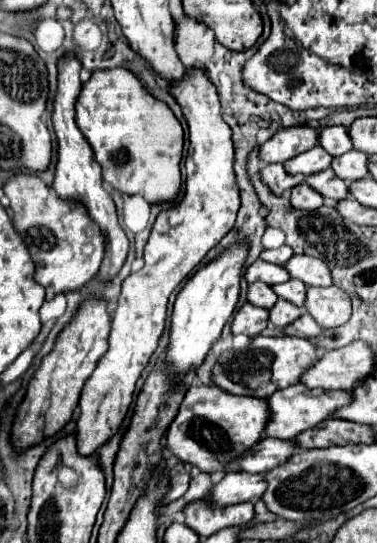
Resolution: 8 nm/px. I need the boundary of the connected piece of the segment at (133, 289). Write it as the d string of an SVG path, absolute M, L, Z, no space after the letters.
M185 70L179 82L169 82L169 94L173 94L189 124L185 196L179 206L159 214L145 246L145 268L131 274L123 282L119 306L111 322L109 350L85 382L79 400L81 416L77 420L77 448L83 456L95 454L95 450L99 450L111 434L121 428L123 416L133 400L135 382L145 370L165 330L169 294L233 228L239 210L239 190L233 174L231 128L221 118L221 104L215 84L209 82L205 70Z

